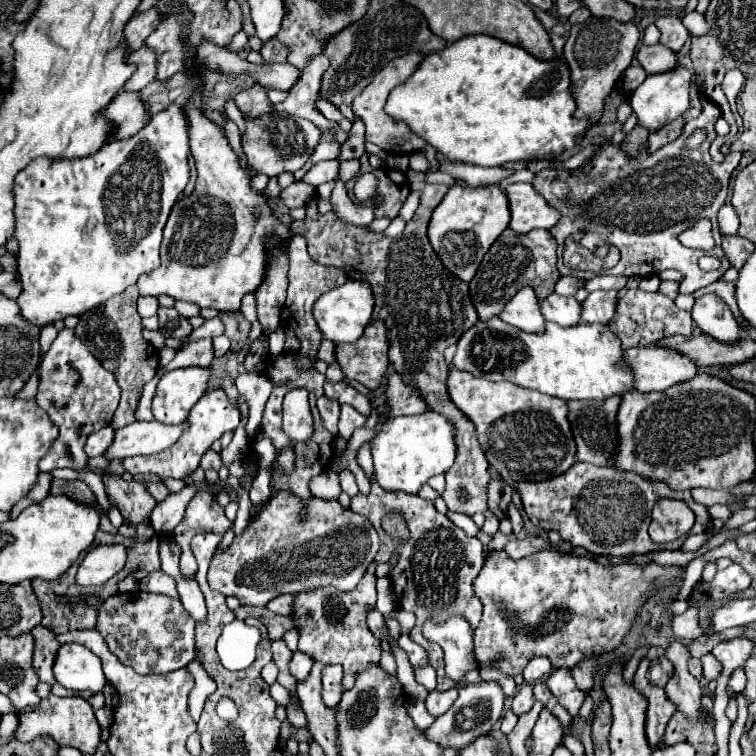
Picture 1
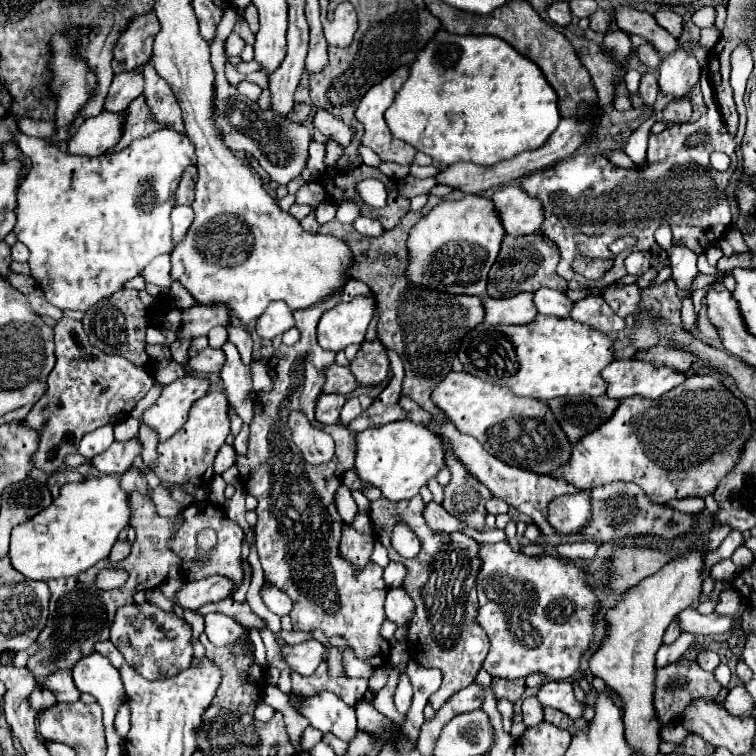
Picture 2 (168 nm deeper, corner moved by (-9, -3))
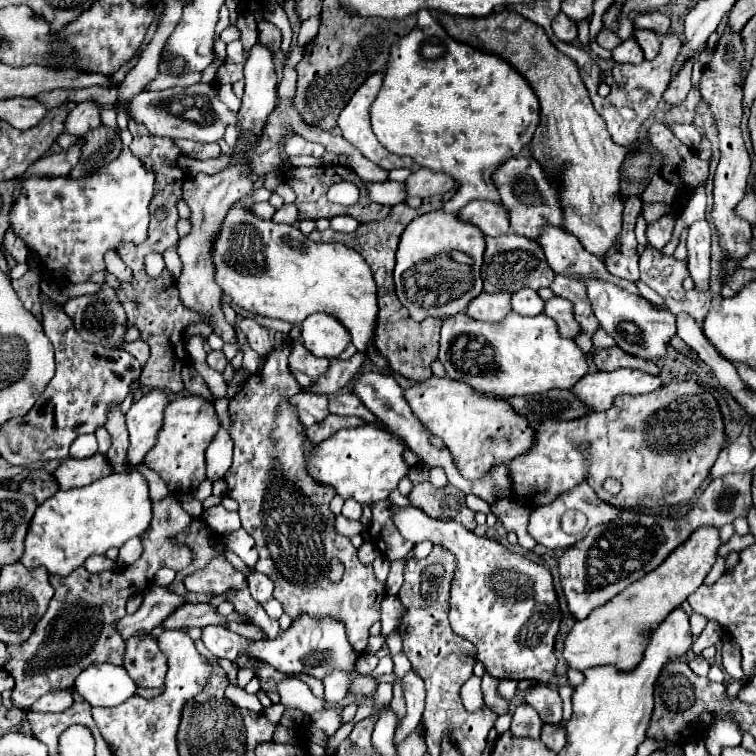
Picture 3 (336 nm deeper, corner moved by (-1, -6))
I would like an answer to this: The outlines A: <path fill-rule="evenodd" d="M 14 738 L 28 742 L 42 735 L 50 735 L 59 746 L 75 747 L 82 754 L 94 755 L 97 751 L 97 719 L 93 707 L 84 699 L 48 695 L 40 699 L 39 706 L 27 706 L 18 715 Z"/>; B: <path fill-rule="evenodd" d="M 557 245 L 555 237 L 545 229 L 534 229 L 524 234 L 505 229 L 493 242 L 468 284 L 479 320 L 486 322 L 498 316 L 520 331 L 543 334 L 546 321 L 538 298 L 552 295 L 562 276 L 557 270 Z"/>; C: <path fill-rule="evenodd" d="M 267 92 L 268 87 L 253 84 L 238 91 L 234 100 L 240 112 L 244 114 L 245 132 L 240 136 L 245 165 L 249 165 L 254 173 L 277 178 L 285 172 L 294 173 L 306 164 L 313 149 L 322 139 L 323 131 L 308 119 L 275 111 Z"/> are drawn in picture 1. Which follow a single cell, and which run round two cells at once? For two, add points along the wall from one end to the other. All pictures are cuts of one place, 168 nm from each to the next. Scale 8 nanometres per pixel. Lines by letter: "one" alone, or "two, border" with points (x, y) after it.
A: one
B: two, border (538, 297), (529, 285), (523, 286), (499, 310), (498, 316)
C: two, border (273, 111), (266, 111), (260, 115), (244, 116)

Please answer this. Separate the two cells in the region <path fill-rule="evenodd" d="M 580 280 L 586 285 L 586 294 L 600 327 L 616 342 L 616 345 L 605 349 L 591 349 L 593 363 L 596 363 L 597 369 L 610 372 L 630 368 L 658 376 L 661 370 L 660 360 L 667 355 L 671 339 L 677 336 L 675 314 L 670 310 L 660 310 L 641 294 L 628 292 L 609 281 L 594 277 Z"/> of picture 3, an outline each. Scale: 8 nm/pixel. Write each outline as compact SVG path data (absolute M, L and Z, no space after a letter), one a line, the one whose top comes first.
M594 277L580 280L586 285L586 294L600 327L614 339L618 348L643 361L660 363L667 355L671 339L677 336L675 314L670 310L660 310L641 294L628 292L609 281Z
M617 345L611 347L591 349L593 363L596 363L600 371L614 371L620 368L630 368L640 370L641 373L658 376L661 370L660 363L643 361L638 357L622 351Z

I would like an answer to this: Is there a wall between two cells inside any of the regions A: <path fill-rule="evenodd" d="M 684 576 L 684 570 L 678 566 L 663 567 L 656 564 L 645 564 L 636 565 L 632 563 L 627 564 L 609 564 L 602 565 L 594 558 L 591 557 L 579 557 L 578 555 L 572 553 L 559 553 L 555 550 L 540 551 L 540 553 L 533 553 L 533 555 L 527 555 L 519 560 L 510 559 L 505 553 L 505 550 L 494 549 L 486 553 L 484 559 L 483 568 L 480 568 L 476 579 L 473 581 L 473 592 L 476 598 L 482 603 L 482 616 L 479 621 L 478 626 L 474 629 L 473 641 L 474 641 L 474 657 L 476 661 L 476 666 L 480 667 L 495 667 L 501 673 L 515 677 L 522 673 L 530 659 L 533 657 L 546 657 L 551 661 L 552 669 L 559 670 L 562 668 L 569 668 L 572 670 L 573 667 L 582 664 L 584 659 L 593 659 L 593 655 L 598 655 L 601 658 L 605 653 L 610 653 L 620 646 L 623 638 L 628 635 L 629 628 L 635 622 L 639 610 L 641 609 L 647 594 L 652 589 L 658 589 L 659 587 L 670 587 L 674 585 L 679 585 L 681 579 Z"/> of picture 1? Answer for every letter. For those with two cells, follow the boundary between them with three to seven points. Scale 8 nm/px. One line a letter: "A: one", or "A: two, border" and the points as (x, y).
A: one

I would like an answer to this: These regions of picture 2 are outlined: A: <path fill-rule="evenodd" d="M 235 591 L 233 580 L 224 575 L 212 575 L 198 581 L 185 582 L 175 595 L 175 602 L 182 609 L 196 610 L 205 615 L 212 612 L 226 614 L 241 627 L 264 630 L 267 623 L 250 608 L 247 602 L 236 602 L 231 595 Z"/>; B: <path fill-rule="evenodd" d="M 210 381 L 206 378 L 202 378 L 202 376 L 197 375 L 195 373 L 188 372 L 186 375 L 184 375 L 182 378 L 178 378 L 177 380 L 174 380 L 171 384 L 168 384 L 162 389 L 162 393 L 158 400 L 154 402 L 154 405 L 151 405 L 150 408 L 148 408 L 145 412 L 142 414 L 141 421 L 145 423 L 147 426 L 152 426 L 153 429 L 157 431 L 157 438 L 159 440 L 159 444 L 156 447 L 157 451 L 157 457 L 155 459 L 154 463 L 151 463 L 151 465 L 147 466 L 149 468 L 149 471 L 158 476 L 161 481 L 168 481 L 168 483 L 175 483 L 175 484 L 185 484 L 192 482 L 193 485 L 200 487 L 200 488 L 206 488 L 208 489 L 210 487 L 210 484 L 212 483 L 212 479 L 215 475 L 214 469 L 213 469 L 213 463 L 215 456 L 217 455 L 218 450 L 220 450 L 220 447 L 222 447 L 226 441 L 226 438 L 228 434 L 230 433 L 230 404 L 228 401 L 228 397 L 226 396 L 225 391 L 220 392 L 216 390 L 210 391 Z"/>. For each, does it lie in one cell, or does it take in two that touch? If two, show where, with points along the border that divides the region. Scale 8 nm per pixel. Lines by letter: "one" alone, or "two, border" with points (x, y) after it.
A: two, border (230, 597), (205, 603), (196, 610)
B: two, border (209, 390), (191, 406), (183, 424), (166, 440), (159, 442)

